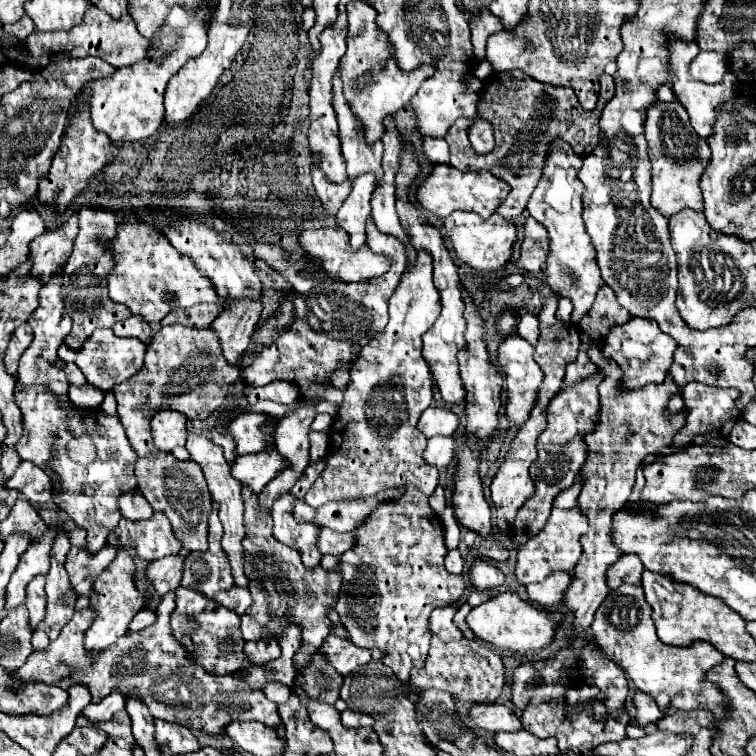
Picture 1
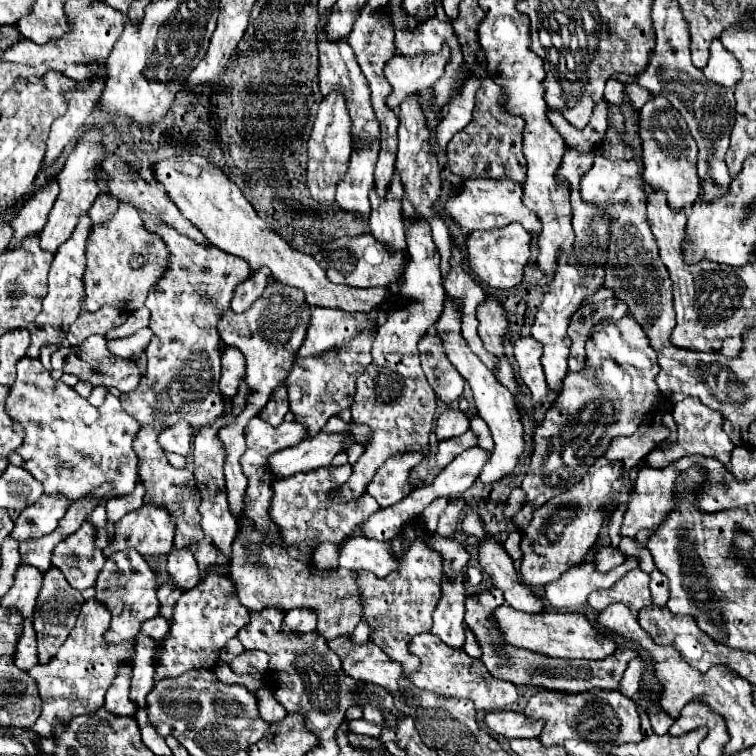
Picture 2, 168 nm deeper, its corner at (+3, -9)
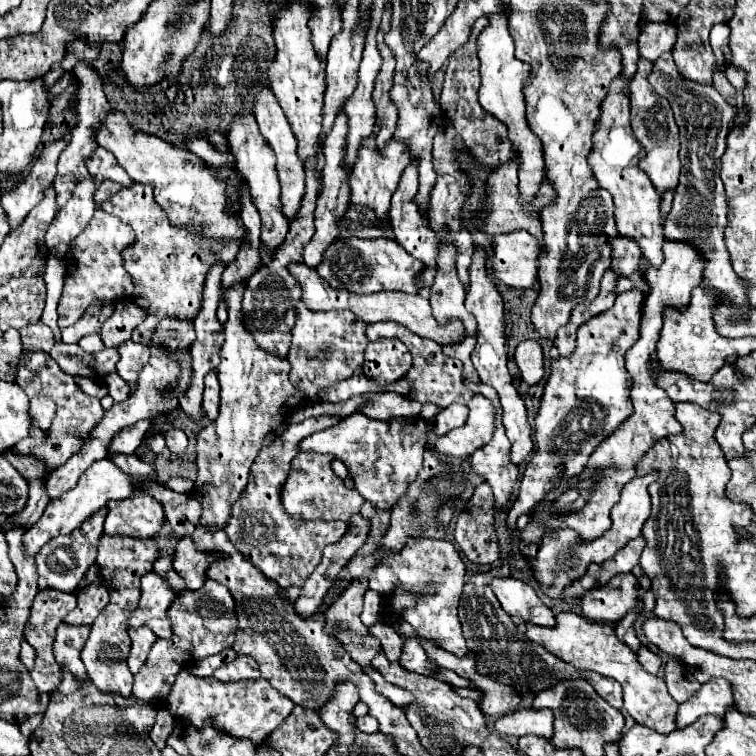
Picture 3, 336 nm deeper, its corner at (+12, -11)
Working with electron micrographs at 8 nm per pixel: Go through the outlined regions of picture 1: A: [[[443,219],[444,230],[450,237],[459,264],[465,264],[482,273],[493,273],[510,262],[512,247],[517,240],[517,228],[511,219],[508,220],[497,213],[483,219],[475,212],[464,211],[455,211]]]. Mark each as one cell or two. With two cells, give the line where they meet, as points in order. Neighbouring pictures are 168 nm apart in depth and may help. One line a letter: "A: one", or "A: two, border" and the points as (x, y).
A: one

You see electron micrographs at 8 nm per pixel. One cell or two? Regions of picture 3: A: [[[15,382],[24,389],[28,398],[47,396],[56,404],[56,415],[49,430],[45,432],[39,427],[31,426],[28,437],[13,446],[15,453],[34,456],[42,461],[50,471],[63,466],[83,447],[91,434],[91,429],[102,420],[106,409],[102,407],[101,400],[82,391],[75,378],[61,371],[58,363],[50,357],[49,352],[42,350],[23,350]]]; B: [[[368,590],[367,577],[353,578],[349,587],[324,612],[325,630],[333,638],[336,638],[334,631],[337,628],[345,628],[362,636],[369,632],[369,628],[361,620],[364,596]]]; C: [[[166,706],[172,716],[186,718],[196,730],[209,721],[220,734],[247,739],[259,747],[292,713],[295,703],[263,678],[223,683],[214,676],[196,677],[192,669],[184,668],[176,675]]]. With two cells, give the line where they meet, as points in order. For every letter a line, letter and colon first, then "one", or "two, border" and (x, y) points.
A: one
B: one
C: one

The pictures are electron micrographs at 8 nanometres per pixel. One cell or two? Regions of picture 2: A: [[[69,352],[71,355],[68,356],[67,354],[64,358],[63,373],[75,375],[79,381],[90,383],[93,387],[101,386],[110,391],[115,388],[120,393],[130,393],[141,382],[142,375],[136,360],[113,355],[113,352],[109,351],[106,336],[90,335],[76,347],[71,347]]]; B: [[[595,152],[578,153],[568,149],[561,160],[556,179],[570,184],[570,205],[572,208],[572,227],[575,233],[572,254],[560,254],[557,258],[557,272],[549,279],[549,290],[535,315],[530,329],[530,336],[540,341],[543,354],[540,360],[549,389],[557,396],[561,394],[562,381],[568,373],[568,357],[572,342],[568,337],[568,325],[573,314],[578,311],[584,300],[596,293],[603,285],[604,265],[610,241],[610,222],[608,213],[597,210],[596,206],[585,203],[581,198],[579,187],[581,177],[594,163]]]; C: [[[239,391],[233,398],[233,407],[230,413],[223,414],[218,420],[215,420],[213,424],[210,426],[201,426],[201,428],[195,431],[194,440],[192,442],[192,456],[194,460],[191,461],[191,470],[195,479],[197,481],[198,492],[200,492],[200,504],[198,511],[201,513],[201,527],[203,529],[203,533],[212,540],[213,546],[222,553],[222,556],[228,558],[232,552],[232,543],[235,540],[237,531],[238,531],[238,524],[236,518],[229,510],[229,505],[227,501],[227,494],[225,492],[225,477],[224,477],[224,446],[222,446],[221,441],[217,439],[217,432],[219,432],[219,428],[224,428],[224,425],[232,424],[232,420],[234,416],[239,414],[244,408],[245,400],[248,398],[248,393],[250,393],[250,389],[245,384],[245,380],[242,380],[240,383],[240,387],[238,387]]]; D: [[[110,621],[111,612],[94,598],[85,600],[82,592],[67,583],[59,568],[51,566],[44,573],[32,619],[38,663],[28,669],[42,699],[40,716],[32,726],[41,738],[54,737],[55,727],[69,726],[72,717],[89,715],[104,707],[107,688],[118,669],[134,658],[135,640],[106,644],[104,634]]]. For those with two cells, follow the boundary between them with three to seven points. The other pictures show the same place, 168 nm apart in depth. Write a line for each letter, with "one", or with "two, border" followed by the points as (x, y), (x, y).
A: one
B: one
C: one
D: two, border (86, 600), (80, 607), (72, 629), (56, 652), (48, 661), (38, 662)

